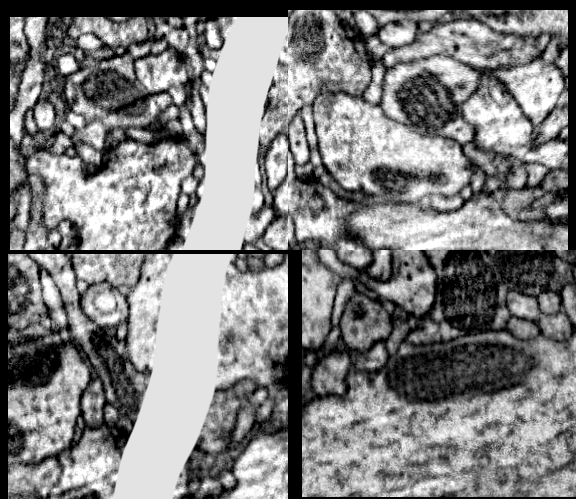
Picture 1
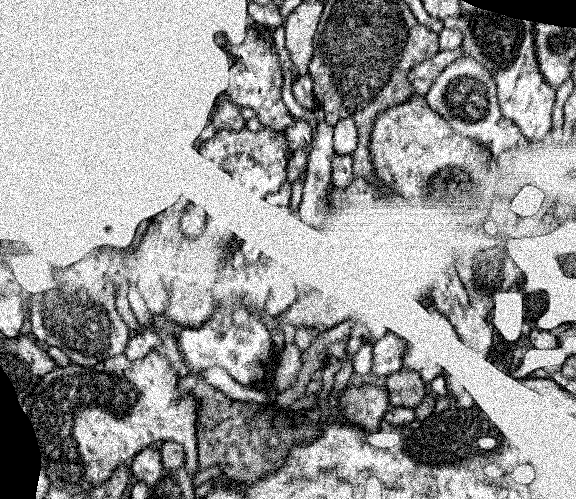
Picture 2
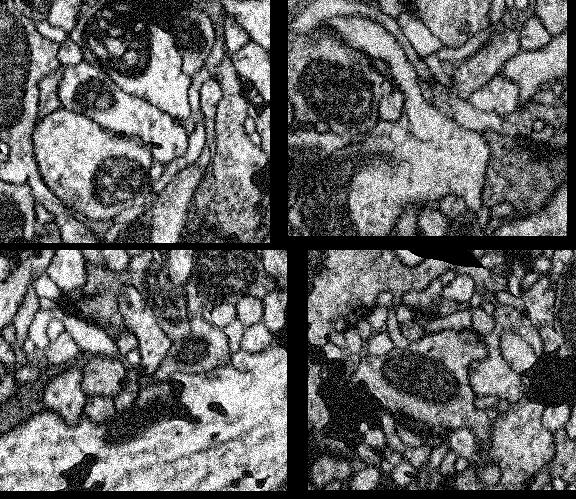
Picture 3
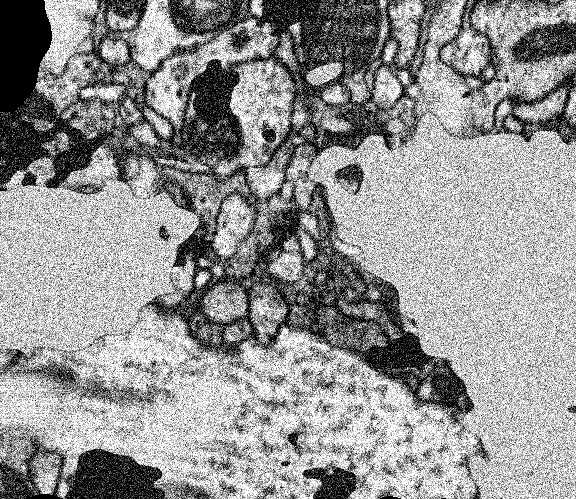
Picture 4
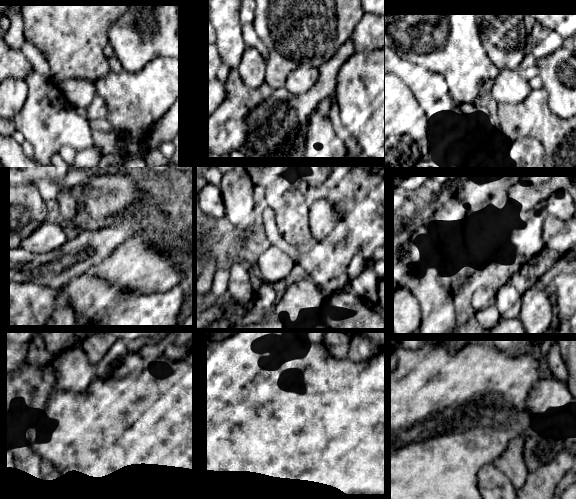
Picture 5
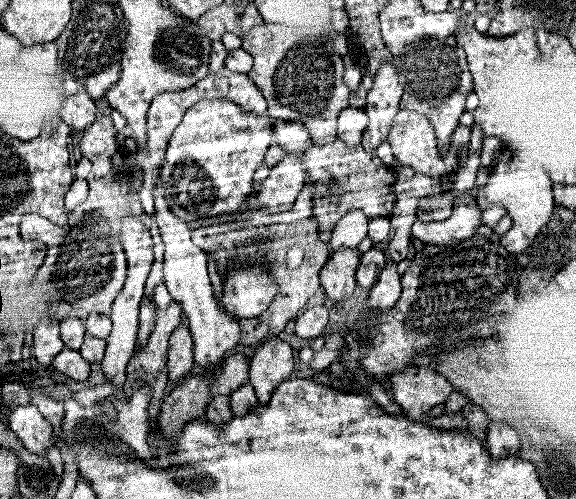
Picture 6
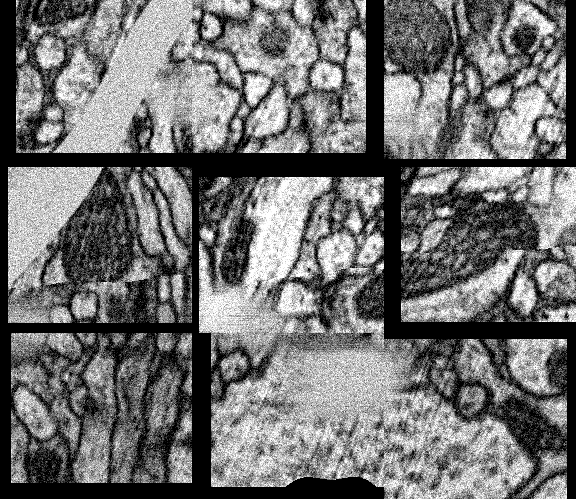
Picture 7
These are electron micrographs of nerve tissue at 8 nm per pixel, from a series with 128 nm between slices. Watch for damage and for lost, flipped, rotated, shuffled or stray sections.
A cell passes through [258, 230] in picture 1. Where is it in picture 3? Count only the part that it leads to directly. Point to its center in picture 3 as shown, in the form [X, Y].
[475, 73]

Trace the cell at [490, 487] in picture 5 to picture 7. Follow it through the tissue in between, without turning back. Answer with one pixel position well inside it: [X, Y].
[89, 468]

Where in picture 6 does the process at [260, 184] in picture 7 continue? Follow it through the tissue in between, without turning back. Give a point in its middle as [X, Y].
[247, 292]

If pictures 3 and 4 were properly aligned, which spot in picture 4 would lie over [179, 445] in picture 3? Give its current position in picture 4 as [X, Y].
[162, 367]

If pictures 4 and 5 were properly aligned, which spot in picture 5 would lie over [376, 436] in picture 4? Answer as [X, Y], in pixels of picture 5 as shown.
[178, 425]

